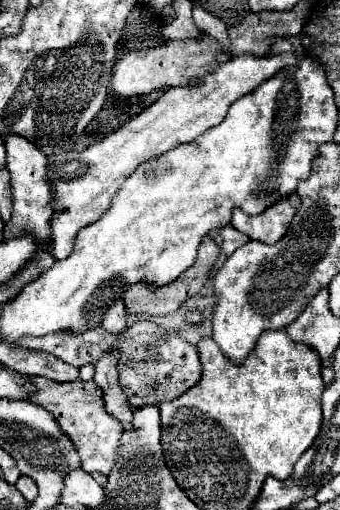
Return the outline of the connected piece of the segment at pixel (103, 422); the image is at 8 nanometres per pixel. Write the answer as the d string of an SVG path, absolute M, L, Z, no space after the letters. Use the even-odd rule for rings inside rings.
M31 377L37 391L31 395L31 403L37 403L45 407L49 413L55 415L61 429L73 439L79 455L81 465L87 473L99 471L103 475L109 475L109 471L117 465L117 447L121 447L121 435L125 433L123 423L117 421L113 415L105 411L103 393L95 381L69 381L69 383L57 383L45 377Z

